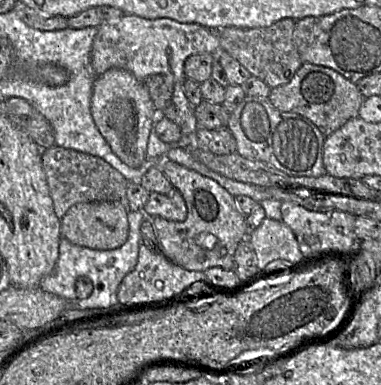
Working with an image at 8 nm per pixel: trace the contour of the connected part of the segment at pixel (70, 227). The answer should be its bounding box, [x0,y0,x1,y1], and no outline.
[60,202,129,250]

